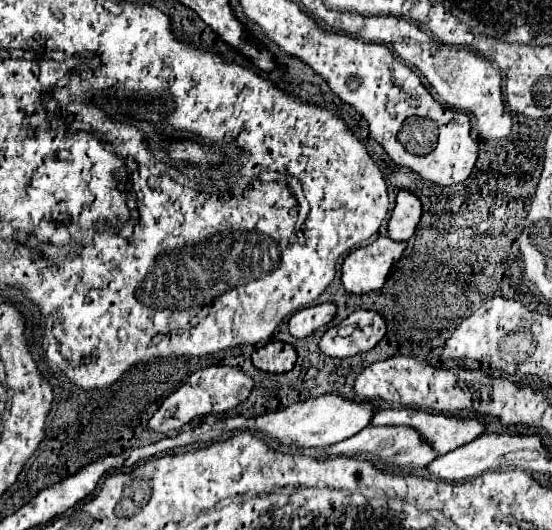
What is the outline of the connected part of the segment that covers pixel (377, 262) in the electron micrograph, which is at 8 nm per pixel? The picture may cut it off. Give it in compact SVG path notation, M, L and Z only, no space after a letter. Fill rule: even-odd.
M377 238L375 242L353 250L341 266L345 290L351 294L365 294L381 288L403 250L405 242L395 242L391 238Z

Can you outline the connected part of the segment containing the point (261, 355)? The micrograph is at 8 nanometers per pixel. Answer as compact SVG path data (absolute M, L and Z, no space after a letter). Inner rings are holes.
M269 342L263 348L259 348L253 354L253 364L263 370L263 372L273 372L273 374L281 374L281 372L289 372L293 368L297 360L297 352L291 344L285 342Z

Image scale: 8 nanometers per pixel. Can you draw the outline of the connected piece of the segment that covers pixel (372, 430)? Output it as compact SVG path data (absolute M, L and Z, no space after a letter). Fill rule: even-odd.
M367 426L361 432L357 432L355 436L337 442L329 448L325 448L327 456L373 456L389 466L393 466L395 470L415 470L415 468L423 468L427 466L433 458L437 458L437 454L433 454L433 450L429 450L429 446L425 442L421 442L421 438L417 436L417 432L409 430L407 426Z

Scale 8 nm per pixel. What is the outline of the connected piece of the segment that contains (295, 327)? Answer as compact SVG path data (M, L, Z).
M331 302L303 308L291 316L289 332L293 338L305 338L305 336L313 334L317 328L329 324L333 320L333 316L335 316L335 304L331 304Z

